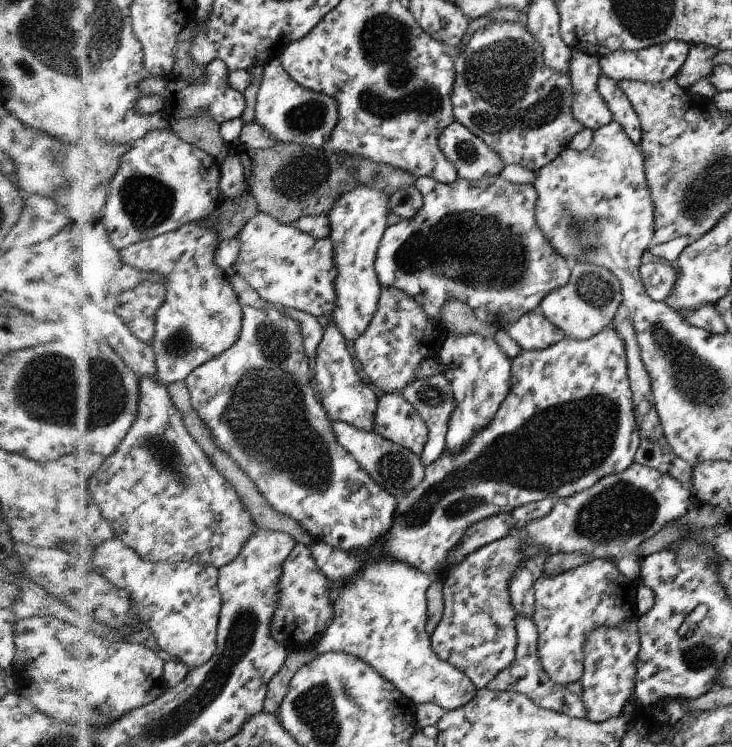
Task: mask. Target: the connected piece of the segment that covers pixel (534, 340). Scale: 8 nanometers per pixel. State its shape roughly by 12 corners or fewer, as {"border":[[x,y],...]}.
{"border":[[541,311],[504,328],[526,351],[548,349],[566,334]]}

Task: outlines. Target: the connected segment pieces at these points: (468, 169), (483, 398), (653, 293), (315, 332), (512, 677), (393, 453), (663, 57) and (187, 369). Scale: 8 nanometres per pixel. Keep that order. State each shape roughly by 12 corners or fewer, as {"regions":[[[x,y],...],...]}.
{"regions":[[[456,120],[438,142],[457,178],[496,176],[506,164]],[[449,334],[437,360],[457,405],[445,452],[488,426],[512,385],[495,337]],[[669,263],[641,264],[641,281],[655,301],[672,294],[678,270]],[[278,307],[302,324],[315,372],[318,348],[326,336],[325,321],[309,312]],[[517,619],[517,658],[487,687],[586,719],[581,697],[556,684],[538,656],[538,631]],[[333,422],[337,441],[400,504],[422,484],[420,455]],[[674,40],[599,57],[616,81],[664,82],[677,74],[689,43]],[[209,218],[120,251],[160,274],[168,386],[240,340],[244,306]]]}

